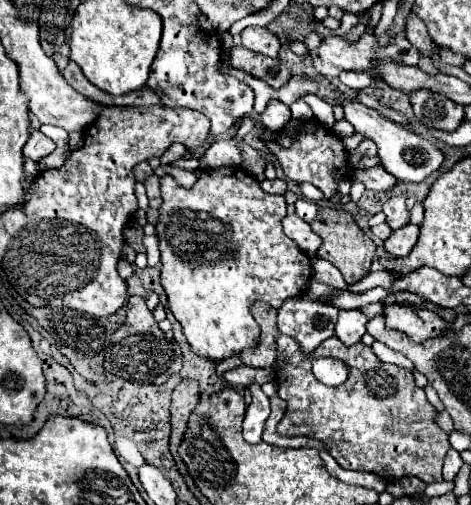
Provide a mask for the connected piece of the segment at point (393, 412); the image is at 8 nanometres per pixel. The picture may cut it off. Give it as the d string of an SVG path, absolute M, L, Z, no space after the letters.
M286 335L276 337L278 345L278 359L274 367L274 381L278 385L278 395L288 403L286 415L278 425L278 433L286 437L314 437L326 445L326 451L344 467L344 469L354 469L354 471L370 471L376 473L382 479L396 481L404 475L416 475L426 483L442 481L442 463L446 457L446 451L450 449L448 443L448 433L442 431L434 423L436 409L428 403L426 395L422 389L416 387L412 373L390 365L382 363L372 347L364 343L356 343L346 347L338 337L330 337L328 341L322 341L320 347L312 353L312 357L334 357L346 363L348 367L348 379L338 385L338 387L326 387L322 385L314 373L312 373L312 363L308 357L304 357L298 349L298 343Z

